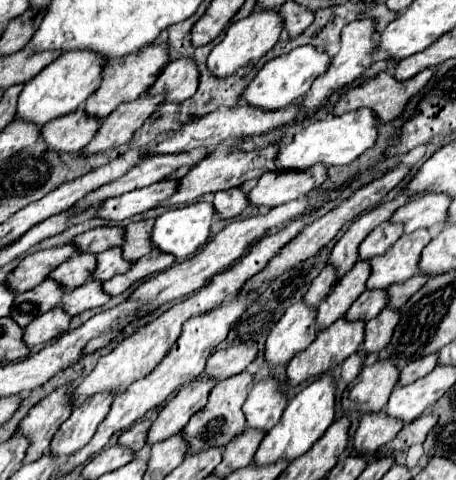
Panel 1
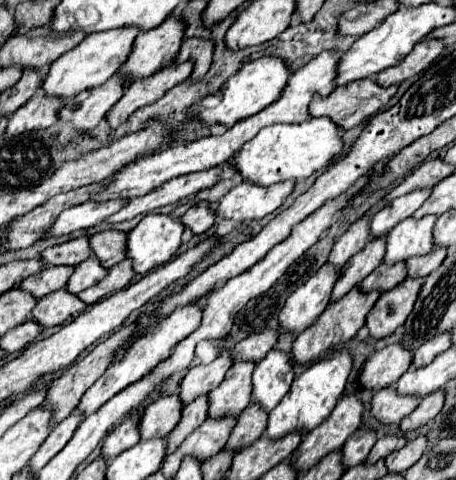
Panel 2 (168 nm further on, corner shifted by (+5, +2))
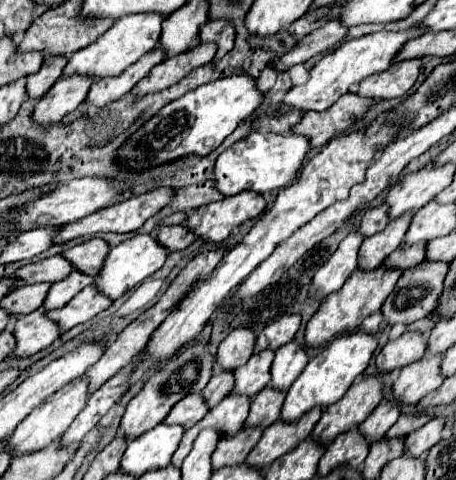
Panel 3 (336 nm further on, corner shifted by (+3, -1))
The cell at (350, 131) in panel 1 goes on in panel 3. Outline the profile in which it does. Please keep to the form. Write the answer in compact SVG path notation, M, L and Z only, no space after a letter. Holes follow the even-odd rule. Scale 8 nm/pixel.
M253 131L249 137L233 143L229 149L225 149L217 161L215 161L215 189L223 193L225 197L237 195L241 191L255 191L255 193L267 193L273 189L281 189L289 185L297 171L301 169L301 163L309 151L309 139L299 137L293 133L259 133Z

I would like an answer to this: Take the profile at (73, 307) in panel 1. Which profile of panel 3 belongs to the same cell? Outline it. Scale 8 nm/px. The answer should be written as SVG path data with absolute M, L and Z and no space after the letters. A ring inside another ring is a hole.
M43 307L17 319L13 335L15 335L15 349L9 355L13 359L31 357L31 355L43 351L45 347L49 347L59 337L57 325L45 317Z

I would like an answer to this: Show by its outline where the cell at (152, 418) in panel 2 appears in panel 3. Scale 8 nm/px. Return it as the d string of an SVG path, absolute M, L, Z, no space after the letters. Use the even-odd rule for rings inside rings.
M193 393L189 397L183 397L173 409L171 413L167 415L165 423L173 425L173 423L179 423L183 425L185 429L193 427L197 421L201 421L205 417L205 413L209 411L207 403L205 403L205 397L201 393Z

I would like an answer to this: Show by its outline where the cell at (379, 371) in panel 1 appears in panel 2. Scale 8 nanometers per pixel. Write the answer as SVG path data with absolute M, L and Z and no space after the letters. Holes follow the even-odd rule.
M391 344L375 354L371 354L361 370L359 382L363 388L369 390L379 390L379 388L387 388L393 386L403 372L407 372L409 364L411 364L413 354L409 350L405 350L401 344Z

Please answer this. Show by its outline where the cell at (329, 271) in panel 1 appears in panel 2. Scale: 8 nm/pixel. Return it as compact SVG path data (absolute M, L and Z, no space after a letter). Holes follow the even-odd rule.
M359 220L355 222L333 246L327 264L335 266L335 270L341 270L345 262L355 256L369 240L369 220Z

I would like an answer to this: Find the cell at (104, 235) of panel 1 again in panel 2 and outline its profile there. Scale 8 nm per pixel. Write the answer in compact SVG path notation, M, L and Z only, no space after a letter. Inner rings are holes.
M89 236L73 238L69 242L63 242L63 244L47 248L41 254L41 258L43 258L45 264L53 264L53 266L63 266L63 264L77 266L83 260L91 258L91 246L87 246L87 242L89 242Z

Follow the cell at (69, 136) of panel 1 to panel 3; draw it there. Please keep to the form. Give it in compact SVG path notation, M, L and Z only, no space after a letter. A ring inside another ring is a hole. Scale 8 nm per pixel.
M157 47L153 53L145 53L145 57L141 57L141 61L137 61L129 69L125 69L125 73L121 73L121 77L95 79L85 103L95 105L95 107L105 107L105 105L121 99L163 59L165 59L165 53L161 47Z

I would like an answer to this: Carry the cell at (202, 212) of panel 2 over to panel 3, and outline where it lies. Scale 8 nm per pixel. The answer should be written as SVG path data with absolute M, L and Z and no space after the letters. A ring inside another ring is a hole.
M159 225L157 241L161 241L161 245L165 245L165 249L183 251L185 247L189 247L195 241L195 235L185 225L173 225L173 227Z

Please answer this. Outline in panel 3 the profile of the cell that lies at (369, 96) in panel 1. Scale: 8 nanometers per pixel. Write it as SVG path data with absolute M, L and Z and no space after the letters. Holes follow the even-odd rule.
M345 93L345 97L339 97L337 105L331 105L327 111L305 113L293 127L293 133L309 137L311 147L323 147L333 137L349 131L355 123L359 123L373 103L373 99Z

